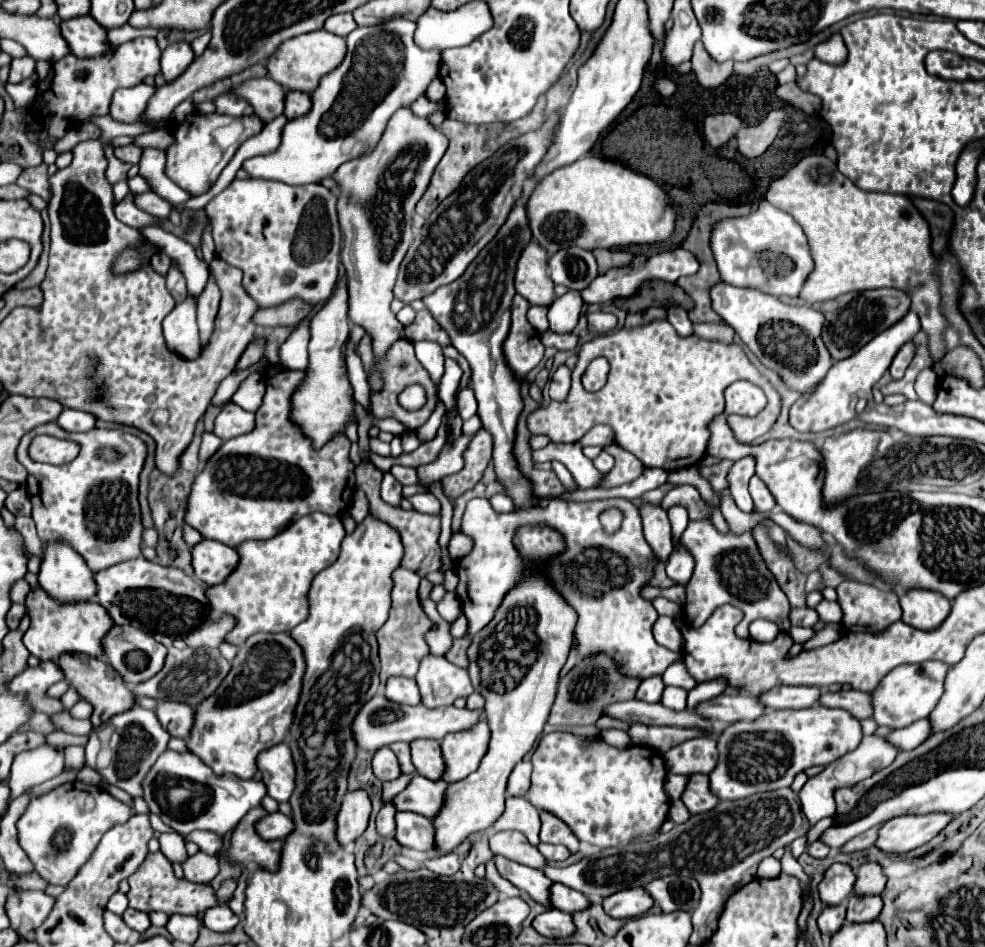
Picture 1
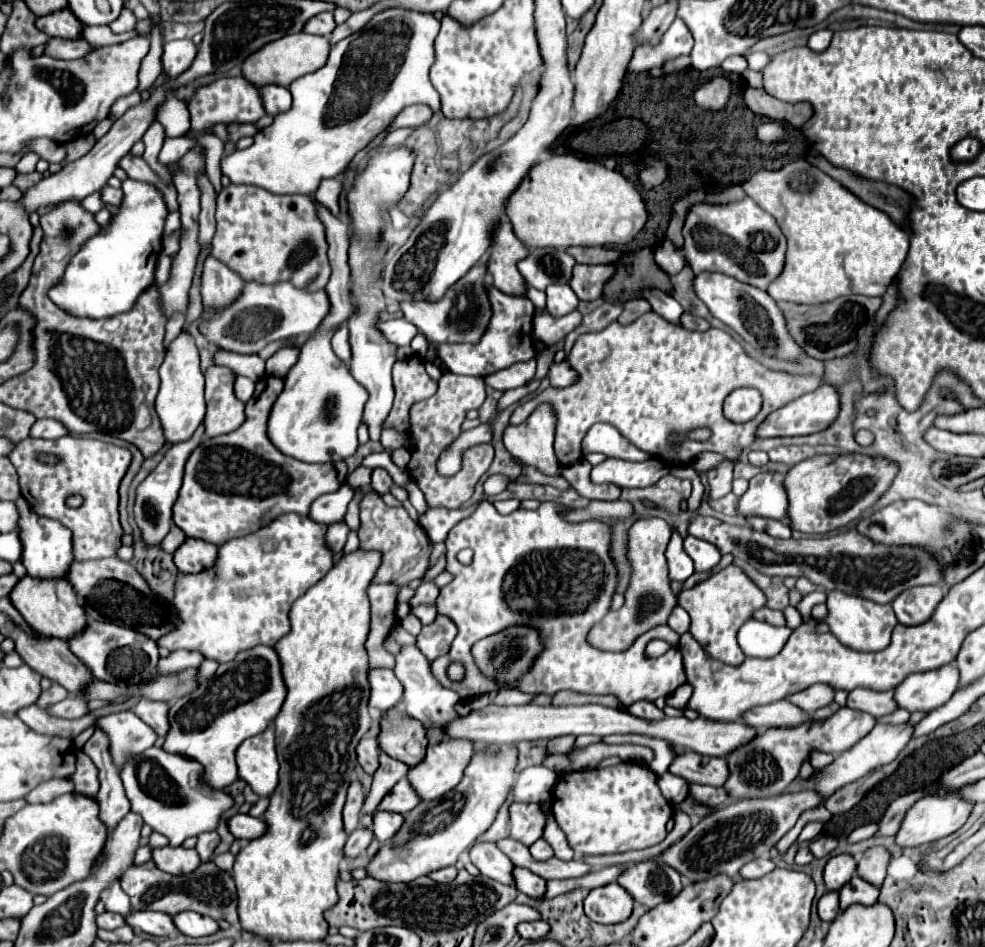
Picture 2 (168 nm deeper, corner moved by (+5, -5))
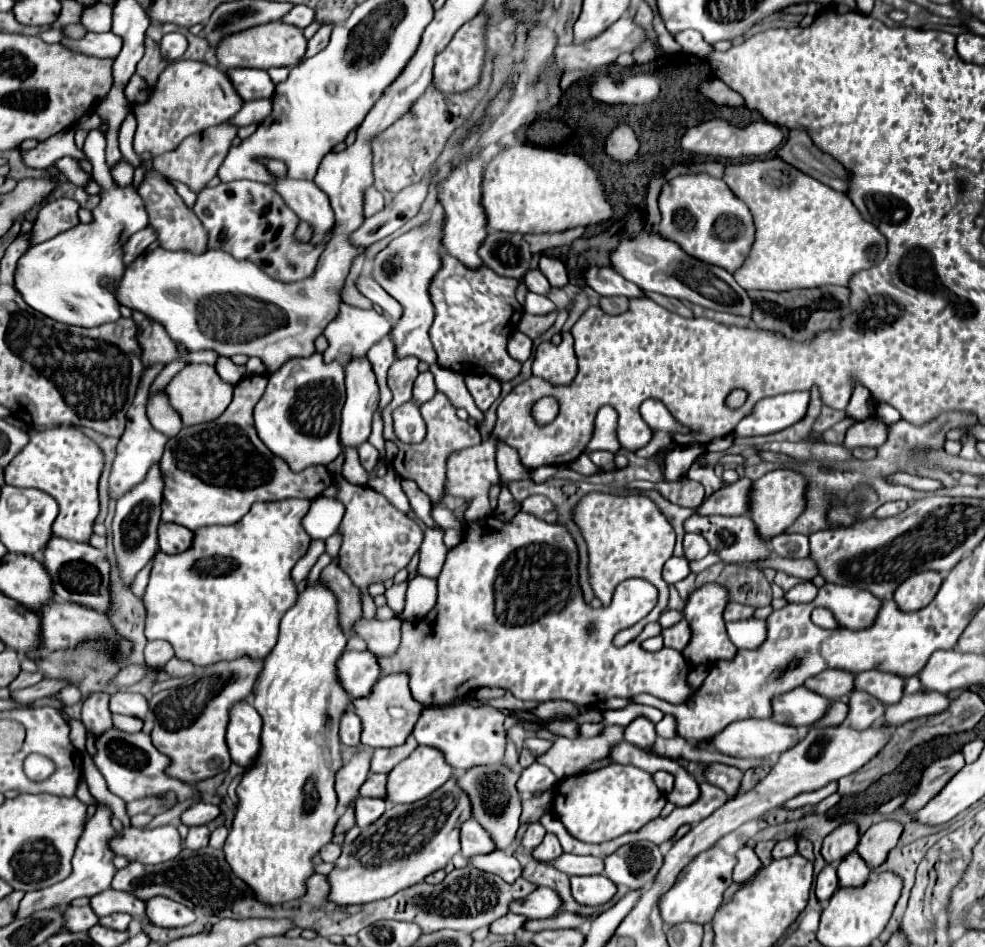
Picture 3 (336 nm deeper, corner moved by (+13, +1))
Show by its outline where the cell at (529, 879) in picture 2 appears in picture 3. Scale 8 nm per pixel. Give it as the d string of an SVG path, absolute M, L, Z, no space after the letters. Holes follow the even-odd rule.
M497 850L495 854L491 852L487 856L471 858L471 864L479 866L485 872L499 874L499 878L503 878L505 882L515 882L517 878L521 878L521 872L523 872L519 860L513 854L503 852L503 850Z

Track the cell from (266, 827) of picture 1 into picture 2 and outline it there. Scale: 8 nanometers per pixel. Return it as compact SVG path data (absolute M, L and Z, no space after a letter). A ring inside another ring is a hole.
M235 814L227 820L227 828L235 838L259 838L267 826L263 826L265 822L261 818L253 818L247 814Z

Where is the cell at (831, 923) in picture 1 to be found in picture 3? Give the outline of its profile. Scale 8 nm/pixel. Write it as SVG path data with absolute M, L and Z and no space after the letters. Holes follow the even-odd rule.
M825 866L821 870L821 874L817 876L817 882L815 882L815 896L817 896L817 900L821 904L825 904L835 894L837 888L839 888L839 884L837 884L835 868L833 866Z

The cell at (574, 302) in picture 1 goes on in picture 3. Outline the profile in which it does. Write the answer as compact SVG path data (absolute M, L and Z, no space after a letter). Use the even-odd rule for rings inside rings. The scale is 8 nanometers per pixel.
M531 270L531 272L527 272L527 276L525 276L523 282L525 282L527 288L529 288L531 292L535 292L535 294L547 294L547 292L551 290L551 284L549 284L549 280L543 276L541 270Z

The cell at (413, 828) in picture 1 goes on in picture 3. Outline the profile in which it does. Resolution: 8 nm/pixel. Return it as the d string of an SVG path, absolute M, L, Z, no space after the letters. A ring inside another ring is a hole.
M359 798L355 800L355 816L359 828L371 826L377 818L383 816L385 812L385 800L375 800L375 798Z

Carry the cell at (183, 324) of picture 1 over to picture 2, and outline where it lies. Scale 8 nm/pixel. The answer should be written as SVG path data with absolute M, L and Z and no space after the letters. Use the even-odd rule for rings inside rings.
M181 332L177 340L171 342L165 360L159 368L161 388L155 398L155 412L161 420L165 440L169 444L189 440L205 416L205 398L203 398L203 372L199 368L199 352L191 334Z

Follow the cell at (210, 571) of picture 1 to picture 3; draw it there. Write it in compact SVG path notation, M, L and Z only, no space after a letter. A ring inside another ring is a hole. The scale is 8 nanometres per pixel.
M161 524L159 526L159 548L165 554L181 554L193 544L193 532L179 524Z

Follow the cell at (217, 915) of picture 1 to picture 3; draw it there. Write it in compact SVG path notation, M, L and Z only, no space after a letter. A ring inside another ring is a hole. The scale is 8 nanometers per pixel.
M161 896L157 900L147 902L147 918L163 928L181 928L197 920L195 912L191 912L187 906Z

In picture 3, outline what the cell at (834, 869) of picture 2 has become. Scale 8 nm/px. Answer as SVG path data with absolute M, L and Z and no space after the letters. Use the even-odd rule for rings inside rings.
M843 824L839 828L835 828L825 840L823 840L823 848L821 854L825 858L827 864L833 862L841 862L845 856L849 856L855 846L859 842L859 832L855 824Z

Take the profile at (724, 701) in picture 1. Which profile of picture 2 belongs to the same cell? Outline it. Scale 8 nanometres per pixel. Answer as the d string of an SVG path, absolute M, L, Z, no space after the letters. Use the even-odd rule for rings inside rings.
M779 700L775 704L757 706L757 708L743 714L743 720L759 730L801 726L807 718L809 718L809 714L799 710L799 706L791 704L789 700Z

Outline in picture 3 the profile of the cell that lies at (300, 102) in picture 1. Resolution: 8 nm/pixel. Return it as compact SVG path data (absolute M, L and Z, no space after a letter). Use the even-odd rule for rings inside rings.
M235 68L227 72L231 76L231 82L239 96L249 102L249 100L259 100L259 98L271 98L275 92L275 84L271 82L269 74L265 70L249 70L249 68Z

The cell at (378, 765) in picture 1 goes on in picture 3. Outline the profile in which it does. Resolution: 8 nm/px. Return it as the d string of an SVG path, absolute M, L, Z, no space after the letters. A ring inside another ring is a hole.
M347 712L341 720L341 730L339 730L339 736L341 736L341 742L345 746L353 746L357 748L359 746L359 736L361 736L361 720L357 714L353 712Z

